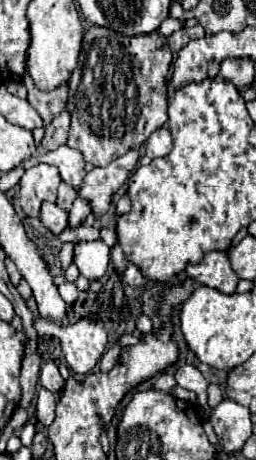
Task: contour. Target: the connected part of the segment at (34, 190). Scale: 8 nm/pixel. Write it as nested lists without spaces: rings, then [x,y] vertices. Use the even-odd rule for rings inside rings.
[[[37,164],[25,170],[19,182],[19,204],[27,216],[39,216],[43,200],[55,202],[57,186],[61,184],[59,170],[49,164]]]

